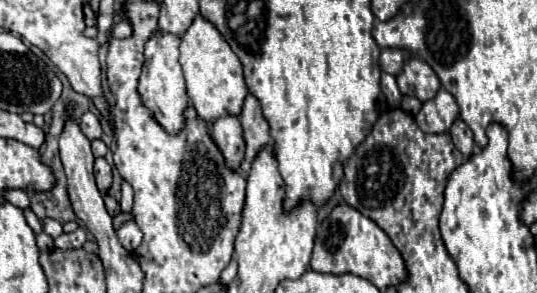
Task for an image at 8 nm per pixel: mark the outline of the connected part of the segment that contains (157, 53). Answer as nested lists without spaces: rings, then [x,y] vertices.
[[[155,30],[149,40],[145,42],[145,64],[143,64],[143,74],[139,80],[139,94],[143,98],[143,104],[151,108],[155,120],[167,130],[167,132],[179,132],[185,128],[185,108],[189,104],[189,96],[185,92],[185,78],[179,66],[179,38]]]

